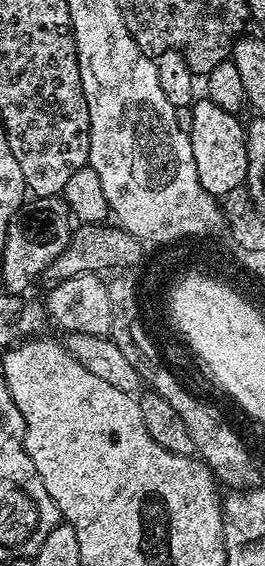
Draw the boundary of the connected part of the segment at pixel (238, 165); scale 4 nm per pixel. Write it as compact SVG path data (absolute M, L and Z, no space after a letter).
M207 98L198 99L192 107L194 118L189 131L189 141L191 142L191 154L195 154L195 170L199 174L199 182L203 182L203 190L207 190L207 194L223 198L231 190L242 187L247 178L246 125L240 124L237 121L240 119L234 113L222 110L220 106L215 106L215 102L211 102Z

